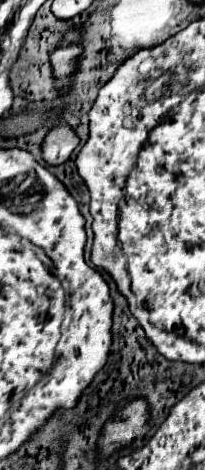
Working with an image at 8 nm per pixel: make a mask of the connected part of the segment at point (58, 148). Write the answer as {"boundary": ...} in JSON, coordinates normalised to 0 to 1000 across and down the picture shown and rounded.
{"boundary":[[[293,260],[215,294],[205,336],[234,349],[302,349],[302,345],[322,345],[341,336],[351,319],[380,311],[380,302],[390,298],[380,298],[371,281],[322,260]]]}

